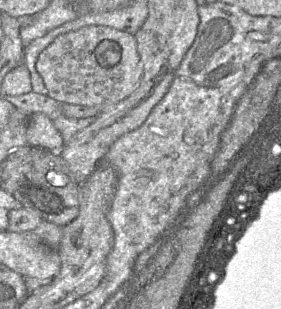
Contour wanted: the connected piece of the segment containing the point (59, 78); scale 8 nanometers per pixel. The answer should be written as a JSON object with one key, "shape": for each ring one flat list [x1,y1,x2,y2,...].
{"shape":[[91,25,58,36,36,62,46,95,59,103,102,110,114,105,138,87,142,69,137,42,132,34,108,26]]}

